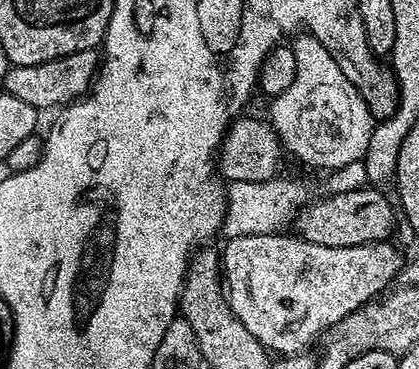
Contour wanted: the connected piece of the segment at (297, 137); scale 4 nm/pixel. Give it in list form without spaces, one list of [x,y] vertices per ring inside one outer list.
[[[296,34],[291,37],[290,47],[296,63],[294,82],[290,82],[290,86],[286,86],[286,90],[282,90],[282,94],[271,101],[270,123],[272,129],[280,136],[281,144],[291,155],[293,152],[302,163],[309,164],[312,168],[335,170],[350,162],[363,160],[366,146],[370,146],[374,117],[362,94],[353,86],[351,75],[342,70],[342,66],[332,56],[332,52],[326,50],[326,46],[318,42],[318,38],[307,34]]]

